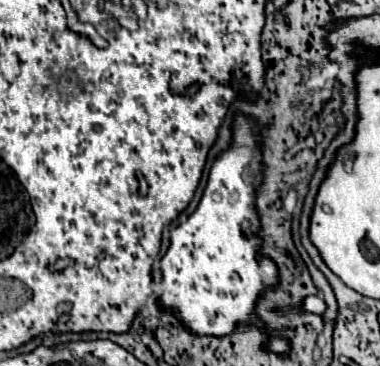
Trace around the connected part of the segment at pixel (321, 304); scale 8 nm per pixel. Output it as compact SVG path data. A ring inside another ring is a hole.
M311 295L309 299L305 299L305 311L313 311L313 313L321 315L321 313L325 313L325 307L327 307L325 301L317 295Z

